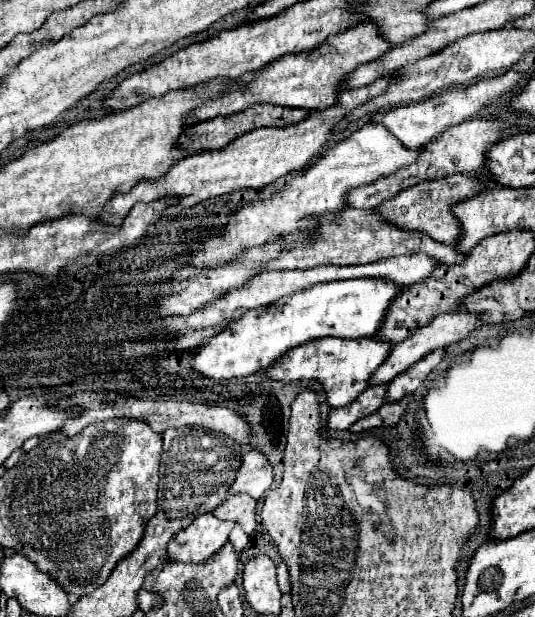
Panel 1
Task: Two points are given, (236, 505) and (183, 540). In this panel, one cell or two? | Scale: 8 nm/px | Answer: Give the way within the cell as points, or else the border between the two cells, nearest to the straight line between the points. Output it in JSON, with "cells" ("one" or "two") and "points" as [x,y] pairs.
{"cells":"two","points":[[212,512],[213,514],[215,514],[216,519],[221,519],[222,521],[233,521],[235,524]]}

